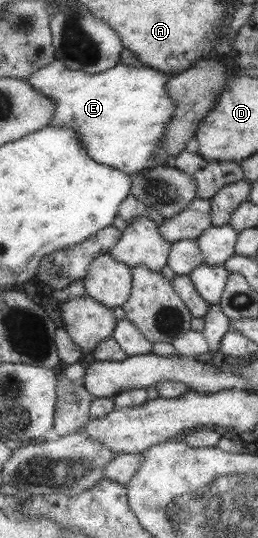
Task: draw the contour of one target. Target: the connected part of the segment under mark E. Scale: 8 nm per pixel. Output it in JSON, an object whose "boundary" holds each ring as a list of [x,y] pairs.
{"boundary":[[[56,60],[45,66],[37,74],[29,78],[29,85],[37,88],[45,95],[53,98],[57,105],[57,112],[53,116],[51,126],[71,126],[84,141],[84,146],[95,161],[109,164],[115,169],[120,169],[130,176],[140,173],[149,167],[157,166],[154,160],[160,151],[168,125],[173,120],[176,105],[168,91],[170,76],[141,62],[131,65],[115,65],[107,71],[87,73],[87,71],[73,71],[65,66],[65,62]]]}

